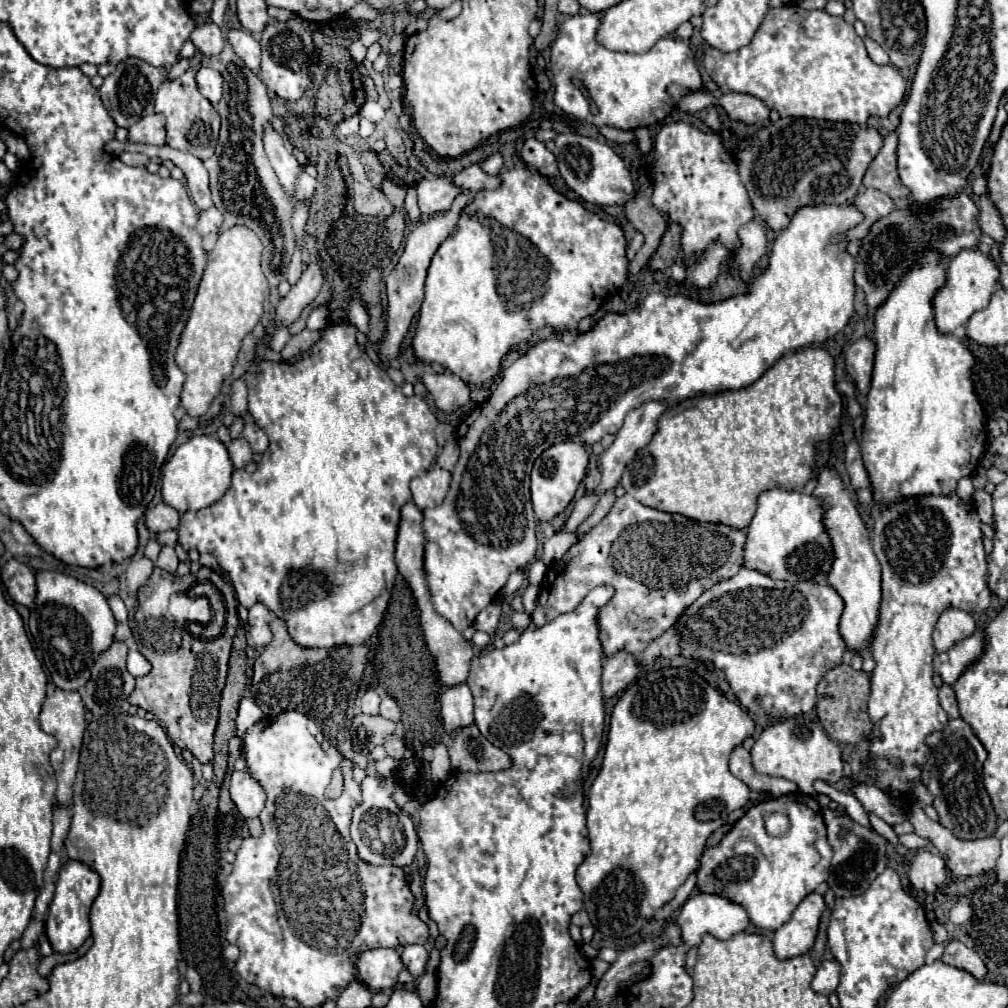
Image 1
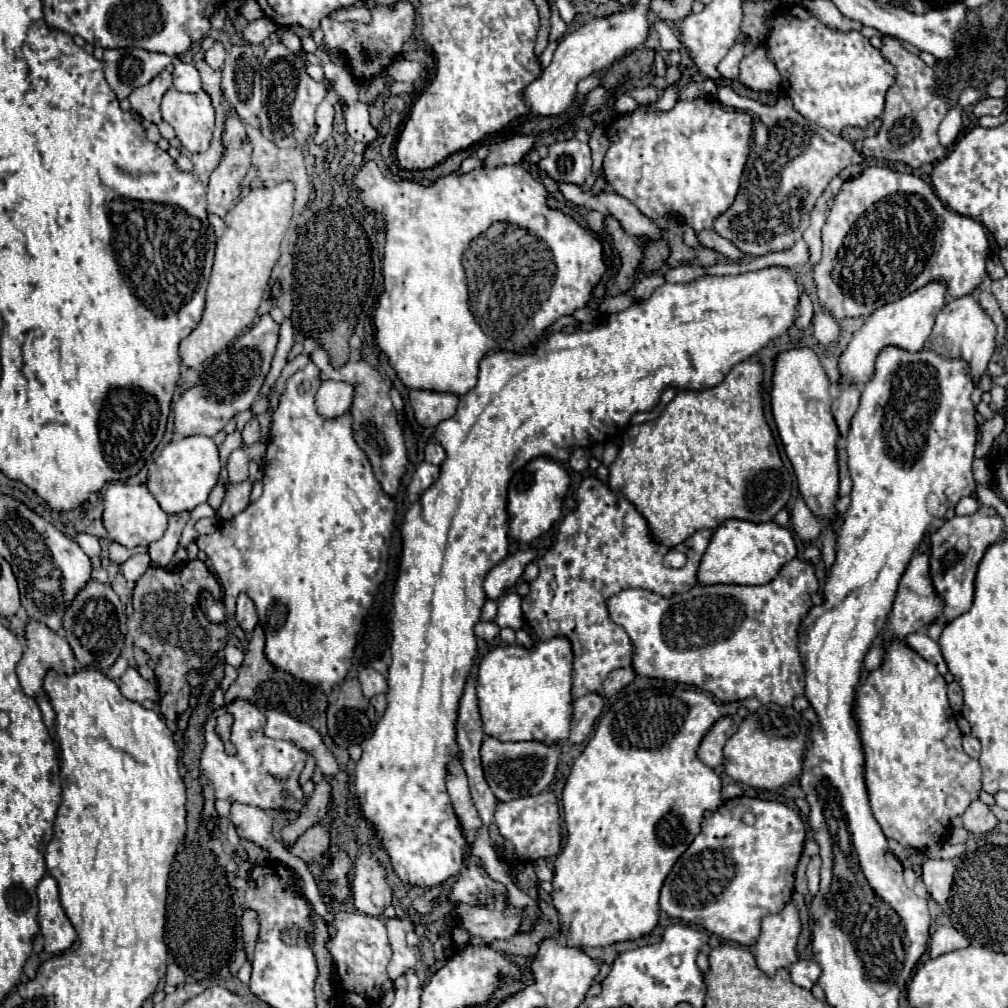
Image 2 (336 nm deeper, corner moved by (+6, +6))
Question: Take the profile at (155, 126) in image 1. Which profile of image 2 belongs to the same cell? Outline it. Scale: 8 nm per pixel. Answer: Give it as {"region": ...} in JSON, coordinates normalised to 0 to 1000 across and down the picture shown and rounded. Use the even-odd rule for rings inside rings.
{"region":[[[163,67],[151,81],[131,89],[129,103],[131,109],[137,111],[141,117],[159,123],[159,99],[163,95],[163,91],[171,85],[171,67]]]}

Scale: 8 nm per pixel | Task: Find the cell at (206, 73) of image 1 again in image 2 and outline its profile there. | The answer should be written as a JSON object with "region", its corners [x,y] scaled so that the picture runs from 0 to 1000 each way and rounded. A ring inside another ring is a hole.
{"region":[[[175,60],[173,62],[173,87],[179,91],[196,91],[198,89],[198,73],[192,63]]]}

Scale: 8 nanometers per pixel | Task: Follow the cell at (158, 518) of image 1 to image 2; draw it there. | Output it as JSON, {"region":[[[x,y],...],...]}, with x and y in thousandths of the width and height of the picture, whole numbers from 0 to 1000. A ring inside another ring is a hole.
{"region":[[[109,478],[103,488],[103,508],[101,508],[101,520],[107,528],[107,536],[121,540],[125,544],[135,542],[147,542],[149,538],[157,536],[165,522],[167,522],[167,510],[159,504],[155,494],[147,488],[143,480],[123,480],[123,478]]]}

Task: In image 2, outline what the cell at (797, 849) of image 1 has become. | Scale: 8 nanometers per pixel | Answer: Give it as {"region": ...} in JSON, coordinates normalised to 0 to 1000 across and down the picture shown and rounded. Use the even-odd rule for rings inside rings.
{"region":[[[734,790],[734,792],[726,792],[726,794],[720,794],[704,812],[698,812],[696,815],[696,825],[688,831],[688,835],[683,839],[683,843],[673,851],[673,855],[669,857],[667,861],[667,867],[661,869],[659,873],[659,879],[655,883],[655,903],[661,905],[663,909],[667,911],[673,911],[677,915],[685,915],[685,917],[690,917],[702,925],[706,925],[708,929],[716,931],[716,933],[726,933],[726,935],[732,935],[736,938],[748,938],[752,929],[754,929],[754,915],[758,909],[762,907],[772,907],[780,895],[786,891],[786,883],[788,883],[788,865],[790,865],[790,857],[794,853],[794,847],[796,847],[796,839],[798,839],[798,815],[794,813],[794,810],[782,802],[780,798],[776,796],[766,796],[766,794],[754,794],[754,792],[740,792],[740,790]],[[746,802],[746,808],[750,810],[750,815],[746,819],[740,819],[736,817],[736,808],[742,806]]]}

